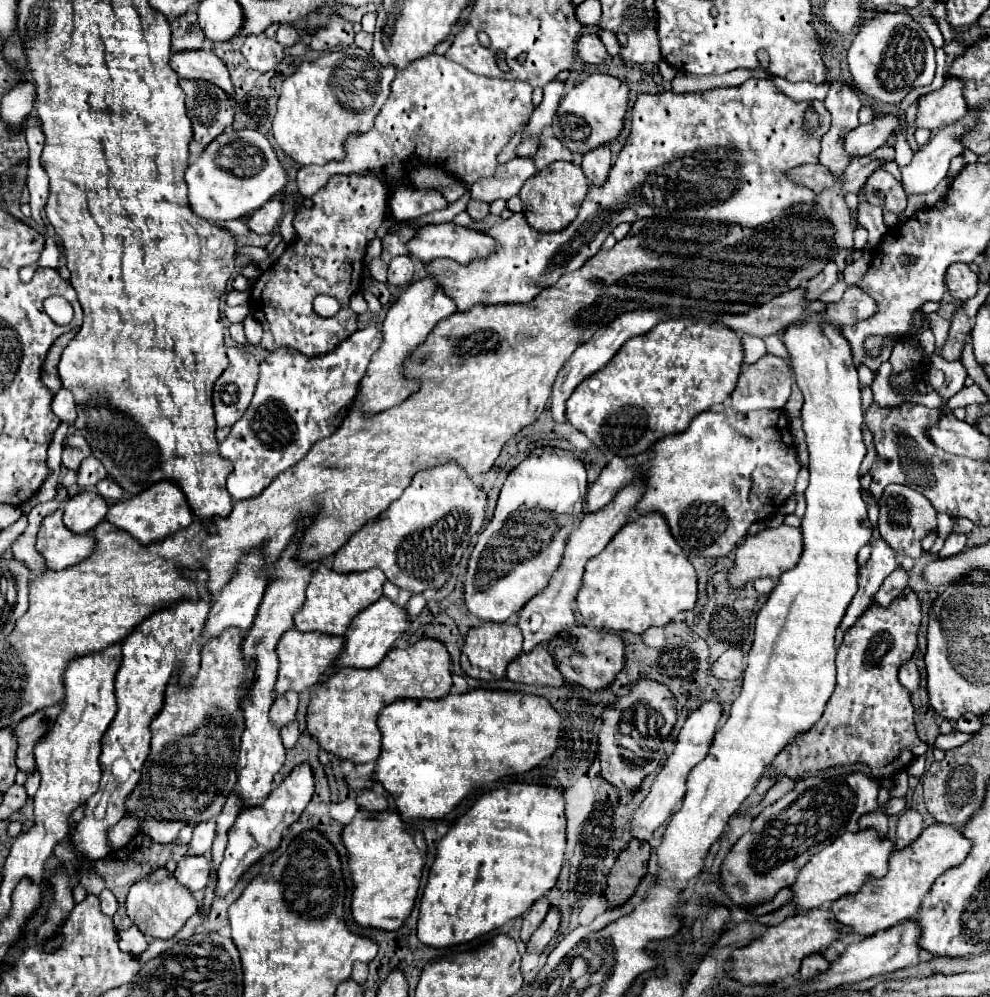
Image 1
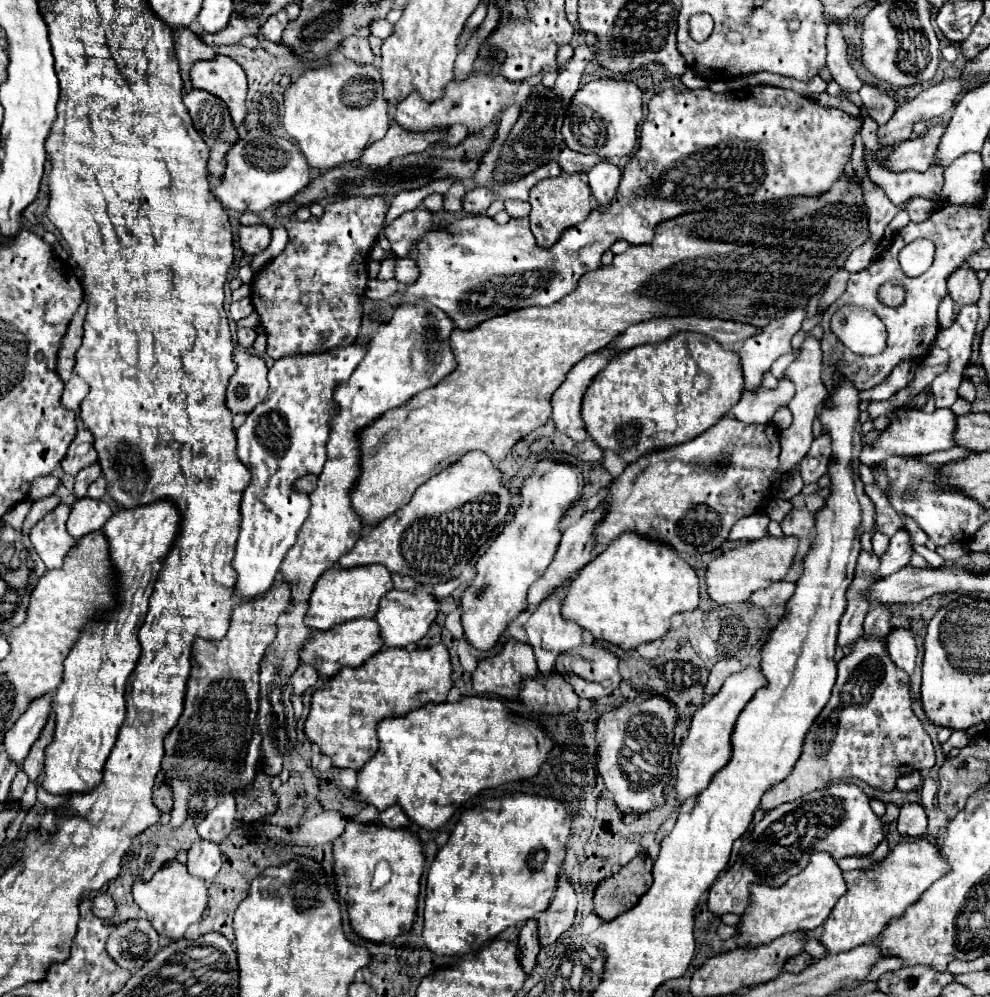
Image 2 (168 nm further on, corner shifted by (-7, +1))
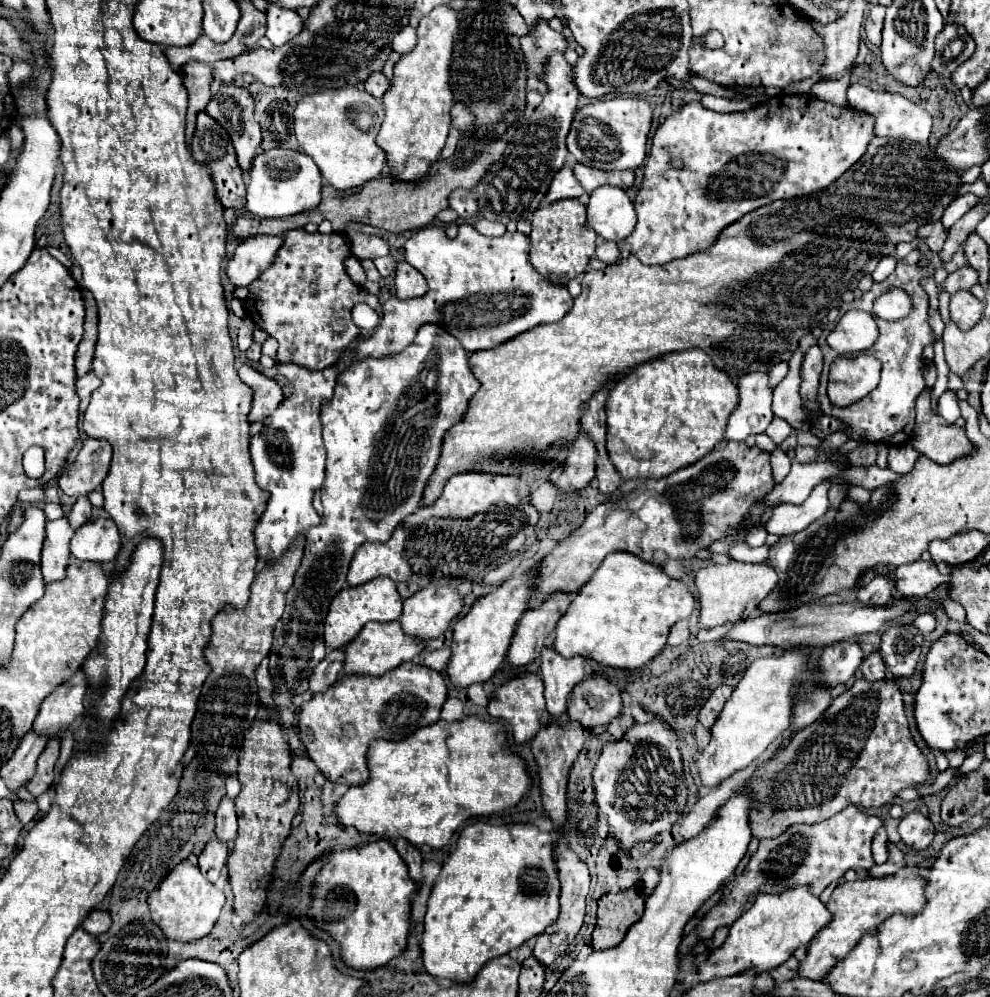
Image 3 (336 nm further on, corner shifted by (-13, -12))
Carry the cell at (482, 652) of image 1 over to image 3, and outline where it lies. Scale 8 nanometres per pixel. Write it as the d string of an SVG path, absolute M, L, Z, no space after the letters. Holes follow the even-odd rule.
M524 673L518 677L508 679L504 685L500 685L496 689L494 699L490 699L488 703L488 713L492 717L502 717L510 723L512 727L512 735L518 743L526 743L530 741L536 731L550 719L550 715L546 713L546 701L544 701L544 685L542 679L534 673Z

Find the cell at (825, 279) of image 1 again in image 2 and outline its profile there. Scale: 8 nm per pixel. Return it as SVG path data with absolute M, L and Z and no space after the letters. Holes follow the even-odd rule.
M806 304L796 312L788 312L780 320L772 320L762 332L744 342L738 352L744 372L744 390L756 392L758 388L762 388L762 378L766 372L770 372L774 360L782 354L794 352L790 340L800 330L800 324L804 320L804 308Z

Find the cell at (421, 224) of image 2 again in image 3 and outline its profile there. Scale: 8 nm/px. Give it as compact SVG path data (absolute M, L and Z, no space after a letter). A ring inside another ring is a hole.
M348 231L348 235L352 237L352 253L354 257L358 259L376 259L376 257L382 257L382 255L388 255L390 253L390 245L382 239L382 237L374 237L374 235L362 235L360 231Z

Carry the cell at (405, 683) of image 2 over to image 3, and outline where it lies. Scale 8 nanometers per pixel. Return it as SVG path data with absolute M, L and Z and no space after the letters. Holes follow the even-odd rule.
M402 663L380 677L346 675L300 707L300 737L326 779L346 787L364 785L370 777L366 761L370 743L374 739L404 739L416 729L436 723L446 697L444 675L426 665Z

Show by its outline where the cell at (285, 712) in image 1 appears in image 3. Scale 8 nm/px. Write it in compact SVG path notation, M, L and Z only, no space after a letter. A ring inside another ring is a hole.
M334 649L330 651L324 661L312 671L312 677L310 677L310 691L312 693L320 693L320 691L326 691L342 673L342 661L344 661L344 655L340 649Z

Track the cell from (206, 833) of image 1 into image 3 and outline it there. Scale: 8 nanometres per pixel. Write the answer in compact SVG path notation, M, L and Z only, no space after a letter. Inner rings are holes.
M222 799L218 811L216 811L216 837L220 841L226 841L226 843L234 843L234 837L236 837L236 829L238 829L238 815L234 811L234 801L230 799Z

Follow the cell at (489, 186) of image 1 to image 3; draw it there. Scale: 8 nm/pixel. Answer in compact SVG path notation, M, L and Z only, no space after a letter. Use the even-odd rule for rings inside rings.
M564 165L552 179L552 185L544 197L544 205L550 205L558 199L566 199L566 197L580 197L584 193L584 189L580 187L580 183L574 179L574 173L568 165Z

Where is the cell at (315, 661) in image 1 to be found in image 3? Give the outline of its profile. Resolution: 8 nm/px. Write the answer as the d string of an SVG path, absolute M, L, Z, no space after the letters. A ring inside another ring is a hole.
M388 621L388 623L370 623L366 625L366 629L362 629L362 633L358 633L358 637L354 637L354 641L350 641L350 645L342 647L344 653L344 673L346 675L384 675L386 671L398 667L400 663L412 661L412 657L416 657L422 649L426 647L426 643L406 637L406 633L400 629L398 621Z

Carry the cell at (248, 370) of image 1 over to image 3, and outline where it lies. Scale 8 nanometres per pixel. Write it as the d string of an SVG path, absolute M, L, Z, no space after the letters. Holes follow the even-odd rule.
M246 363L238 369L238 377L254 393L254 397L252 397L252 409L248 413L248 421L254 423L254 421L264 421L266 417L270 417L270 413L274 413L276 407L280 405L280 401L284 399L280 385L274 379L266 377L264 373L256 371L254 367L250 367Z

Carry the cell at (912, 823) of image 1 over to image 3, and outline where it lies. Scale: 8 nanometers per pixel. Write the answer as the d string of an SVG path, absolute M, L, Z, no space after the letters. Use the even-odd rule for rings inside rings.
M918 811L906 815L900 825L898 825L898 833L902 837L902 841L916 851L926 849L932 839L934 839L934 827L930 823L930 819Z

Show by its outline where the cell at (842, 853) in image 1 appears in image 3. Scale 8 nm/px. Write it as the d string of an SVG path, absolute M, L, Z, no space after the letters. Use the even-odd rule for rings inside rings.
M810 887L788 889L780 895L758 893L754 905L730 927L726 943L714 949L710 959L700 965L700 981L736 975L746 969L758 969L760 973L770 971L786 963L798 947L808 945L820 929L830 925L830 921L832 913L826 911L826 905L810 893Z

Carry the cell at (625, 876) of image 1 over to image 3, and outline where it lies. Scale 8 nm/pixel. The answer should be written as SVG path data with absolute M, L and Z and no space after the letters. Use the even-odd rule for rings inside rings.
M638 887L618 893L606 893L598 901L598 923L592 933L592 947L596 951L618 945L630 925L644 913L646 895Z

